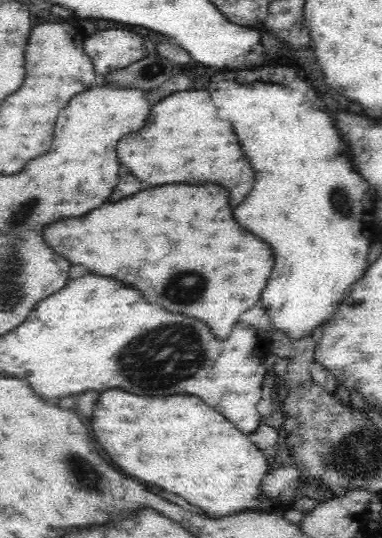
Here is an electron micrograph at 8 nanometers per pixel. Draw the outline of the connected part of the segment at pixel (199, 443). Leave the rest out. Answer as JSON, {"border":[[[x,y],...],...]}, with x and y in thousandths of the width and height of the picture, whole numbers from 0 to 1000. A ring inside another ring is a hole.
{"border":[[[312,723],[270,727],[238,771],[238,794],[243,812],[259,816],[259,827],[332,883],[542,946],[552,961],[610,957],[683,935],[678,894],[704,872],[688,842],[605,783],[547,760],[510,734],[401,742]]]}

